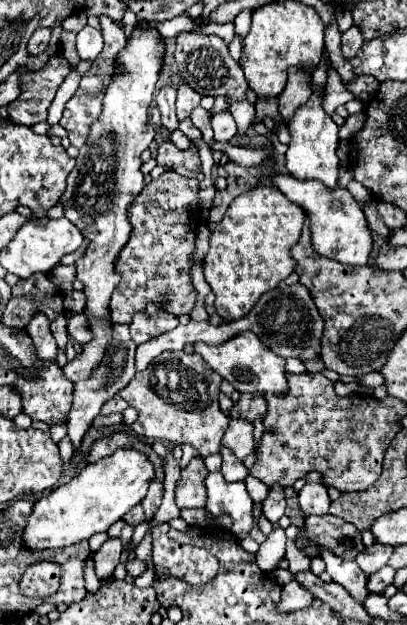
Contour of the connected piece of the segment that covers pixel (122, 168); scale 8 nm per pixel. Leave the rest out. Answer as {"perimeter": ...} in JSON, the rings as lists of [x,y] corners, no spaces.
{"perimeter":[[[134,30],[124,52],[120,52],[120,74],[114,76],[112,84],[106,88],[104,110],[88,134],[86,144],[80,148],[74,170],[68,174],[66,192],[60,198],[64,216],[90,238],[90,246],[84,256],[76,262],[78,280],[86,284],[84,294],[88,300],[86,316],[94,340],[84,344],[84,352],[76,360],[68,362],[64,376],[70,382],[88,378],[88,372],[100,364],[104,348],[112,336],[110,322],[110,296],[114,286],[120,282],[120,274],[114,272],[114,262],[118,252],[130,238],[132,226],[128,220],[128,208],[136,198],[136,192],[144,188],[144,176],[140,172],[140,154],[146,150],[154,138],[154,128],[150,122],[148,108],[154,100],[156,80],[162,70],[164,42],[158,30]]]}

